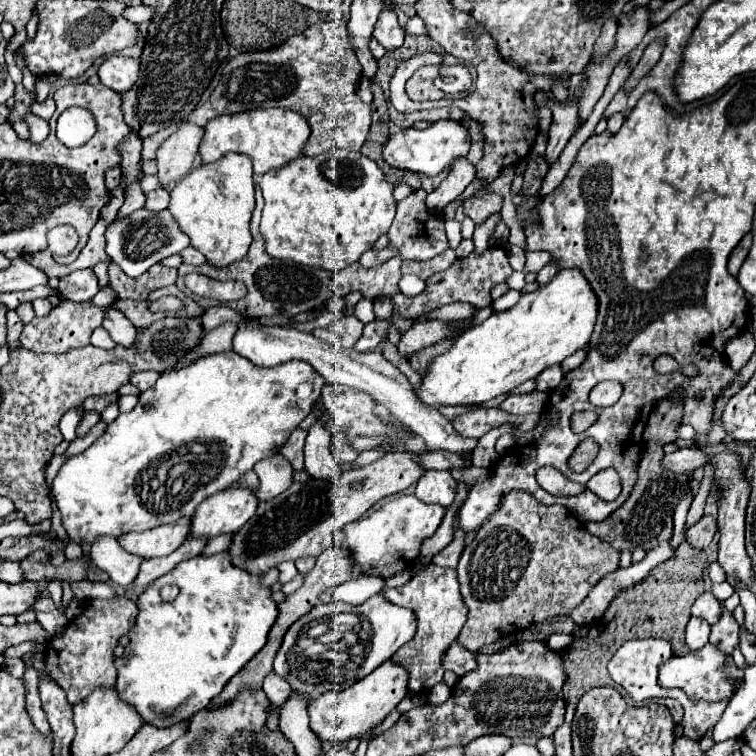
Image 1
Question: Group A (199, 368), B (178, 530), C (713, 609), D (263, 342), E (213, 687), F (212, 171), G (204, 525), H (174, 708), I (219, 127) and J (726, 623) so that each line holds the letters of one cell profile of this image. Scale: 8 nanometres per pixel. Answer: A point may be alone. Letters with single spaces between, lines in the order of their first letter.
A
B
C
D
E H
F
G
I
J

